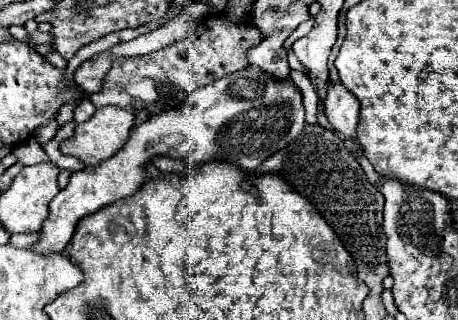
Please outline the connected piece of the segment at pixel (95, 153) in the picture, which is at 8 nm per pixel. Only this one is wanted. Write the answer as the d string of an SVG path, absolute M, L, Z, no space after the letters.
M104 106L96 110L96 114L74 128L74 136L60 142L60 152L66 156L78 158L84 166L96 166L96 162L102 162L104 158L112 158L128 140L130 128L134 124L134 114L128 110L122 110L118 106Z

